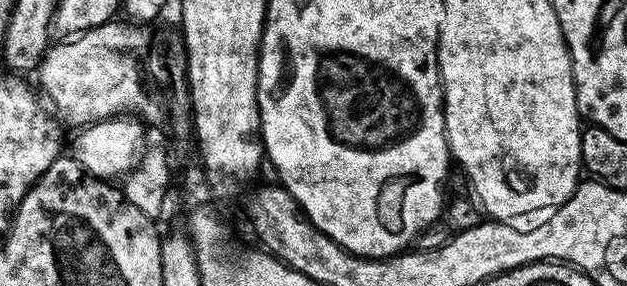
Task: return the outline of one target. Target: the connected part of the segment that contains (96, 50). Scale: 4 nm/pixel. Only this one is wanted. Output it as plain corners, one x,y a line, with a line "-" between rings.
131,21
120,22
98,25
83,35
60,41
57,47
49,46
39,65
39,90
46,99
48,94
47,102
69,128
83,129
117,117
139,117
149,124
158,122
160,115
162,119
161,104
159,107
140,84
140,55
147,53
152,39
143,26

